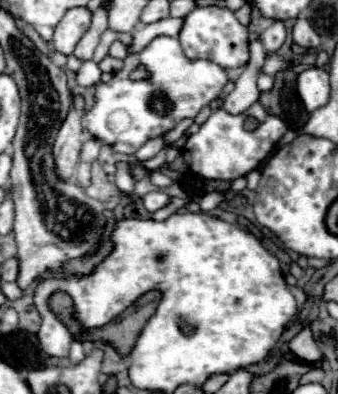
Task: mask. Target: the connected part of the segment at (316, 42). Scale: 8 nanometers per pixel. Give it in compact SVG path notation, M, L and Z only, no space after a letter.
M298 17L294 31L292 31L294 43L306 47L306 49L318 49L320 47L320 35L310 27L310 23L304 17Z

